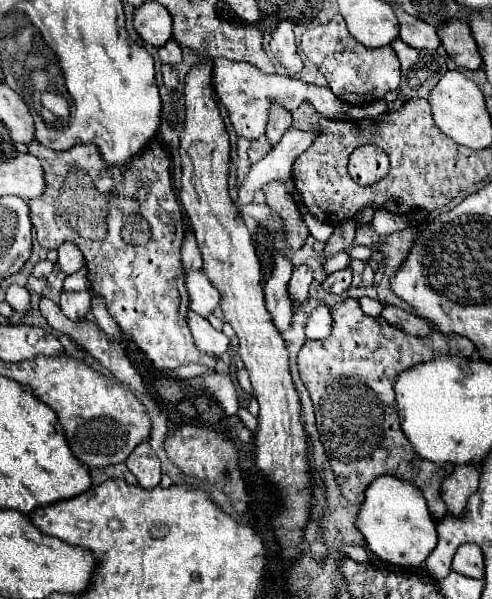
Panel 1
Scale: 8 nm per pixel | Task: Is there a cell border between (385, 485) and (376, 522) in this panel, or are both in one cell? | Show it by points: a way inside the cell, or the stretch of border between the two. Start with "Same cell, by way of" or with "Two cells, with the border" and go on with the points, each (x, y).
Same cell, by way of (370, 519)

